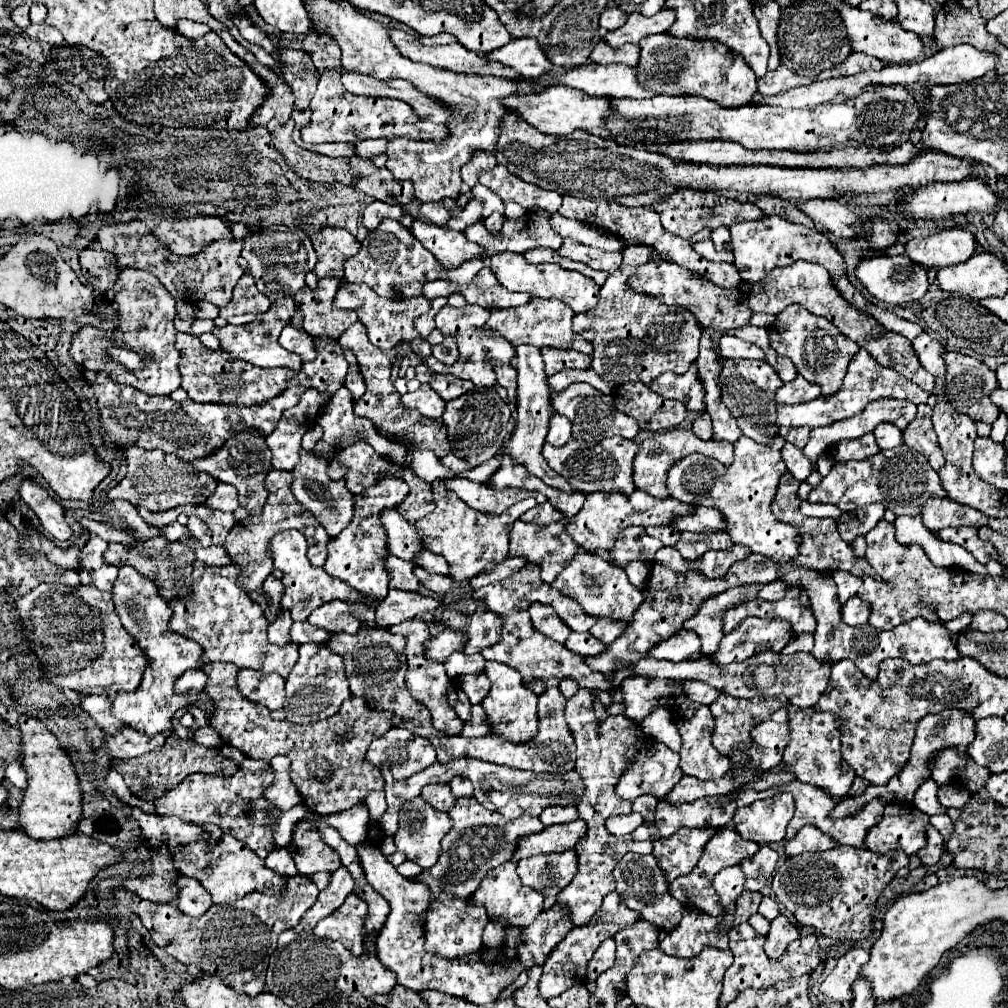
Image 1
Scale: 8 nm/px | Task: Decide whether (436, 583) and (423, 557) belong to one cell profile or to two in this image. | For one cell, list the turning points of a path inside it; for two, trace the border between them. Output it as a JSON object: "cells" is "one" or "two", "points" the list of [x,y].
{"cells":"two","points":[[414,565],[423,567],[425,570],[427,570],[427,572],[430,573],[449,575]]}

